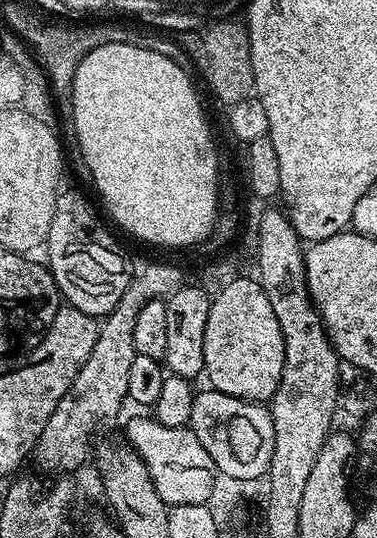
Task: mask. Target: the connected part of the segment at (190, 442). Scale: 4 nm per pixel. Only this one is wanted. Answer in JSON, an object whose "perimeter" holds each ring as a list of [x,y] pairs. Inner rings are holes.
{"perimeter":[[[147,417],[136,418],[129,424],[127,445],[146,464],[154,488],[158,488],[158,496],[162,496],[169,508],[186,504],[205,505],[218,475],[210,460],[210,452],[202,448],[202,440],[198,440],[188,426],[163,426],[156,422],[155,417]]]}

